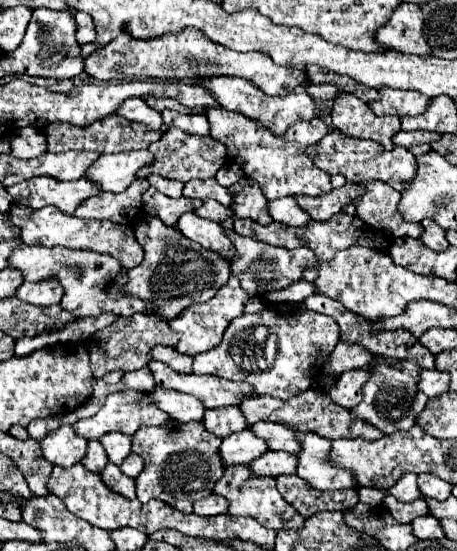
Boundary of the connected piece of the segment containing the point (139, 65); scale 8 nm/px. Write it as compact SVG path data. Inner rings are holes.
M185 28L181 32L169 32L157 38L131 38L127 32L119 34L107 46L97 48L85 60L85 72L97 80L125 80L131 76L159 78L159 80L183 80L201 82L213 76L237 76L265 90L267 96L285 96L305 80L305 72L299 68L277 66L267 54L261 52L235 52L213 40L209 40L197 28Z

